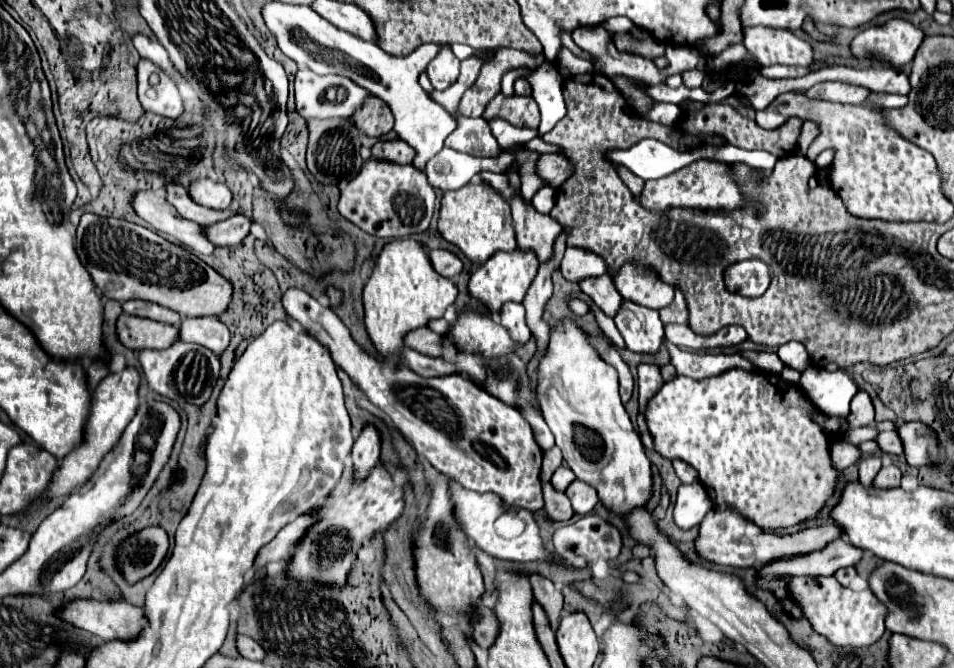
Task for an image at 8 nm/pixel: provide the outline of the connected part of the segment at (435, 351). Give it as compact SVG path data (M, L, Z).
M417 328L417 330L411 330L407 336L405 336L405 344L421 354L427 354L427 356L433 356L433 358L441 358L441 336L435 334L433 330L429 328Z

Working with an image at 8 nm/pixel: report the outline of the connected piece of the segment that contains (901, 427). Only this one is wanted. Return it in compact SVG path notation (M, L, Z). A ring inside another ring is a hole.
M903 422L897 424L895 432L901 436L903 442L903 456L909 466L929 466L933 460L927 454L927 446L937 446L935 432L929 430L925 424L919 422Z

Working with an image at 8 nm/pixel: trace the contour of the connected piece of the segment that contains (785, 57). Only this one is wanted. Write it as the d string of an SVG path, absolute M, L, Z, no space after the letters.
M765 26L743 28L745 48L761 66L787 64L809 66L813 62L813 48L809 42L797 38L789 30L775 30Z

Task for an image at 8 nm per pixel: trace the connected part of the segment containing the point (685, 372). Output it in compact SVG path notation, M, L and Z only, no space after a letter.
M665 342L665 346L671 352L671 364L677 370L677 376L687 376L693 380L707 380L713 376L719 376L731 368L741 370L755 370L755 366L743 358L741 354L697 354L697 352L683 352L677 346L671 346L671 342Z

